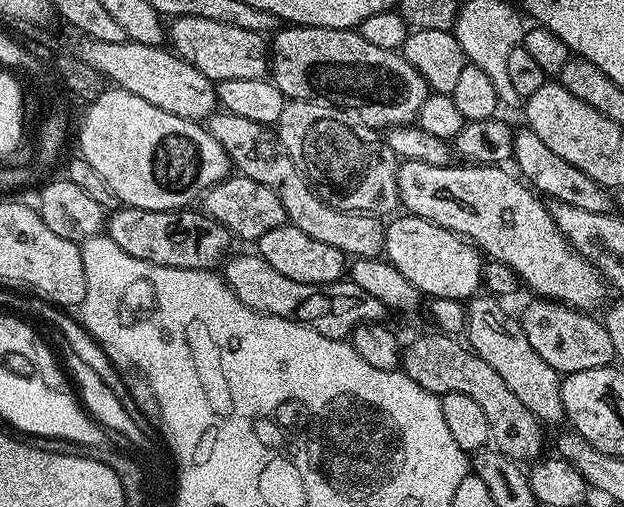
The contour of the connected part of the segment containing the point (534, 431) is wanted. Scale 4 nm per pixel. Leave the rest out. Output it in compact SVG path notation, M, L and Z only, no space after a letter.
M443 333L420 335L402 351L402 370L405 375L422 385L431 395L446 393L466 393L474 397L475 403L486 413L486 425L490 429L490 443L508 459L535 461L541 458L544 447L544 431L539 419L506 386L506 381L498 377L495 369L490 369L482 357L478 357L459 338Z

